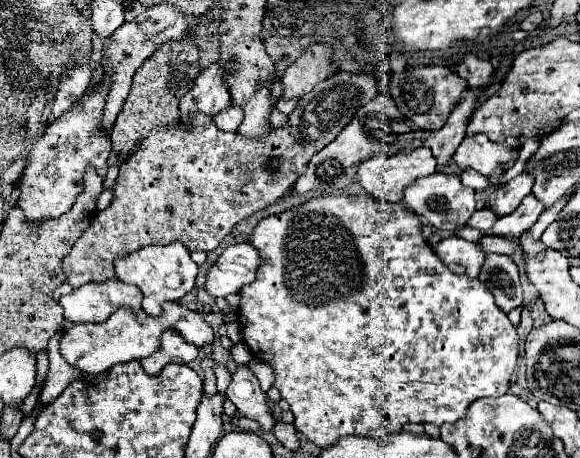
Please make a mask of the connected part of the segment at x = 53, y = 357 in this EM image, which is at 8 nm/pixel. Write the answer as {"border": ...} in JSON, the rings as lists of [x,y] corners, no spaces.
{"border":[[[59,336],[55,340],[51,340],[49,348],[47,348],[47,354],[49,354],[49,372],[47,372],[47,380],[45,380],[45,386],[41,390],[41,402],[43,404],[49,404],[53,398],[59,396],[59,392],[71,384],[71,380],[76,380],[82,378],[87,378],[89,383],[97,384],[107,377],[108,372],[99,374],[99,376],[89,376],[87,374],[81,374],[77,372],[75,368],[71,368],[61,352],[59,352]]]}

